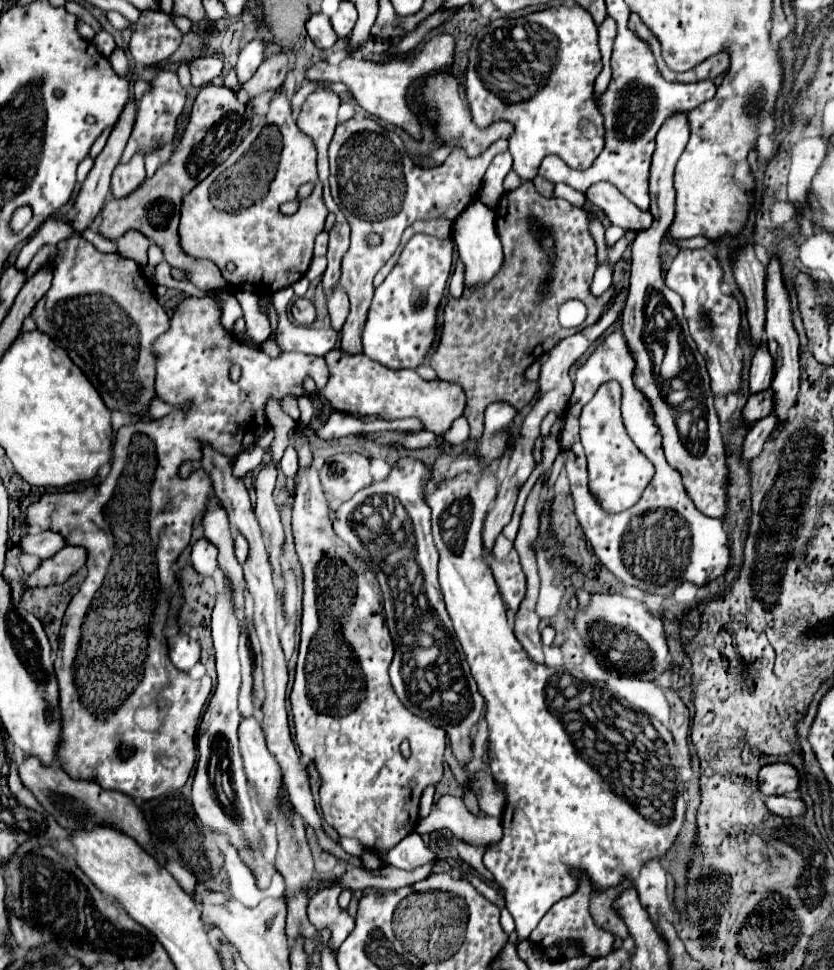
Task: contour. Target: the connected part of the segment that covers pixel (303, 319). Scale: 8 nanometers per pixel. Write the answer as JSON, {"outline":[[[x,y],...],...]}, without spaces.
{"outline":[[[297,298],[293,302],[291,314],[301,326],[311,326],[315,322],[315,306],[313,306],[313,302],[309,298]]]}

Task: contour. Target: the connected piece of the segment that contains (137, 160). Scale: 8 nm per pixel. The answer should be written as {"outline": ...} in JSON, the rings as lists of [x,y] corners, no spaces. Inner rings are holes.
{"outline":[[[137,154],[137,156],[133,156],[133,160],[129,164],[119,164],[115,168],[113,182],[111,182],[111,196],[125,198],[131,192],[135,192],[143,180],[145,180],[143,154]]]}

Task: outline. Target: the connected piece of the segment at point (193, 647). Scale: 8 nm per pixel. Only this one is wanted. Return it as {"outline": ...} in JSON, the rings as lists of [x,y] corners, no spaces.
{"outline":[[[177,634],[169,638],[169,658],[175,664],[175,668],[191,670],[199,658],[201,658],[201,646],[197,640],[191,640],[187,634]]]}

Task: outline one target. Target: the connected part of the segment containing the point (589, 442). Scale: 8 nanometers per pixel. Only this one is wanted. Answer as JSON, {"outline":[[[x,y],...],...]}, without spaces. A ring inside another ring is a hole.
{"outline":[[[609,380],[599,386],[599,392],[583,406],[581,412],[581,444],[587,454],[589,486],[599,496],[601,506],[607,512],[623,512],[637,502],[645,484],[653,476],[653,466],[641,454],[641,450],[629,440],[629,434],[621,420],[621,386],[617,380]]]}

